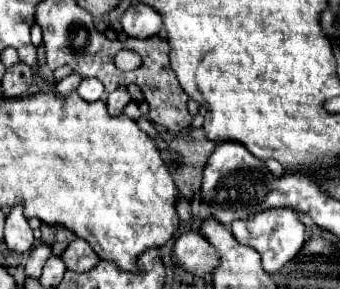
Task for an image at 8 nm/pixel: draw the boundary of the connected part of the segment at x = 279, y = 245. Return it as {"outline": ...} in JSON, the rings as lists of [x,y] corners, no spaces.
{"outline":[[[287,207],[267,209],[267,211],[253,215],[251,219],[233,221],[231,233],[235,235],[237,241],[253,247],[261,255],[261,263],[267,273],[279,273],[279,269],[283,269],[283,265],[287,265],[289,261],[293,261],[299,255],[299,249],[303,249],[303,245],[307,241],[307,229],[301,223],[299,213],[293,209],[287,209]]]}

